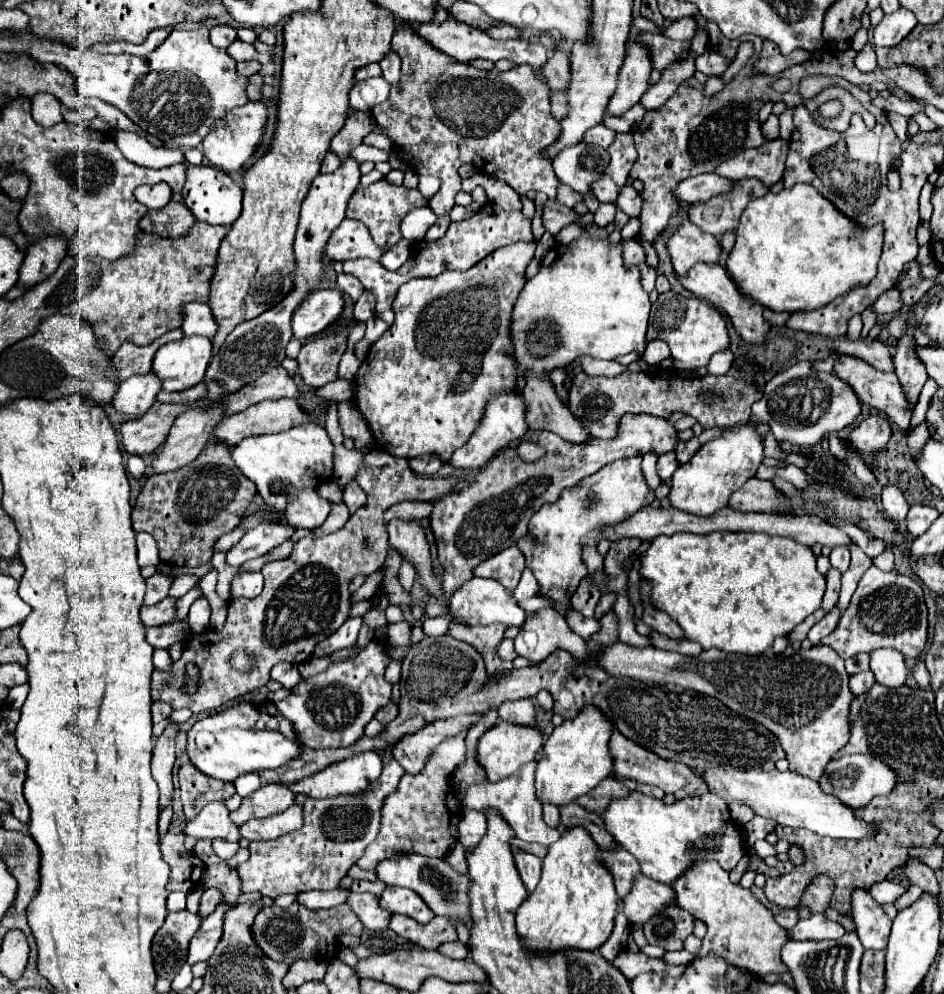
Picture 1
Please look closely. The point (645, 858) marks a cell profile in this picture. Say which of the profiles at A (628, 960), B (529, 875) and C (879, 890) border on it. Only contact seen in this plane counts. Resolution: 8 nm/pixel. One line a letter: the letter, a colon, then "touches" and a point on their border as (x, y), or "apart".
A: apart
B: apart
C: apart

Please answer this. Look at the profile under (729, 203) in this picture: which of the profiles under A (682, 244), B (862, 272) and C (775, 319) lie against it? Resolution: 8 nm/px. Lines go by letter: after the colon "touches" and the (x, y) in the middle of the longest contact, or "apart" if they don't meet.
A: touches (702, 229)
B: touches (746, 206)
C: apart

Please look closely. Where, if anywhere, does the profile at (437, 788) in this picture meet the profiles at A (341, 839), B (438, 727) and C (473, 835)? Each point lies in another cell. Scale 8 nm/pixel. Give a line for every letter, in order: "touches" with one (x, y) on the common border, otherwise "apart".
A: touches (380, 818)
B: touches (433, 749)
C: touches (458, 825)

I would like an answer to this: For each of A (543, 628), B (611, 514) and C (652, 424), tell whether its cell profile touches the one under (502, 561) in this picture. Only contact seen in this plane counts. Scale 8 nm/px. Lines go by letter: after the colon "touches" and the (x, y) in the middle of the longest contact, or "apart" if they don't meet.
A: apart
B: touches (522, 554)
C: touches (475, 567)

